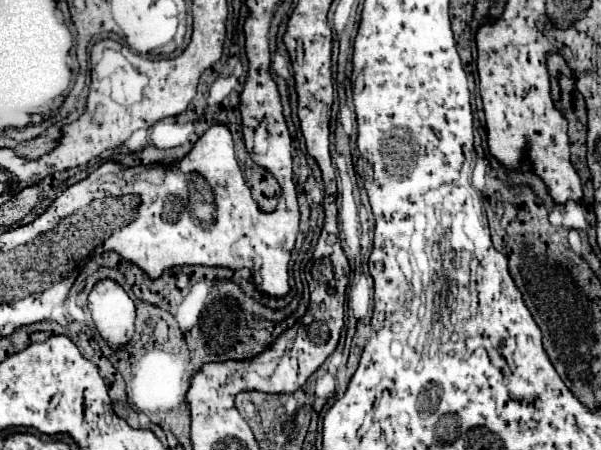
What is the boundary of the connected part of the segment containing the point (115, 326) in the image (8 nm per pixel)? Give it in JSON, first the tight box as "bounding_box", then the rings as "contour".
{"bounding_box":[89,280,135,350],"contour":[[[101,280],[89,294],[89,310],[101,338],[119,350],[133,338],[135,304],[115,280]]]}

